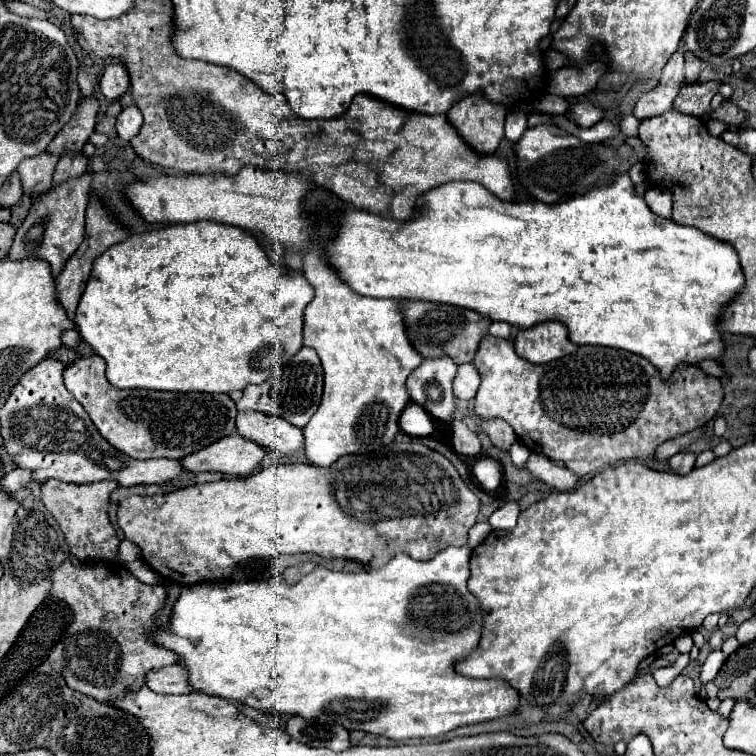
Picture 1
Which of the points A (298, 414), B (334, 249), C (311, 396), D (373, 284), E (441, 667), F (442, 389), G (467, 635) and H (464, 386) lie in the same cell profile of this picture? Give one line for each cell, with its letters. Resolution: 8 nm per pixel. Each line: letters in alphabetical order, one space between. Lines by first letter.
A C
B D
E G
F
H

